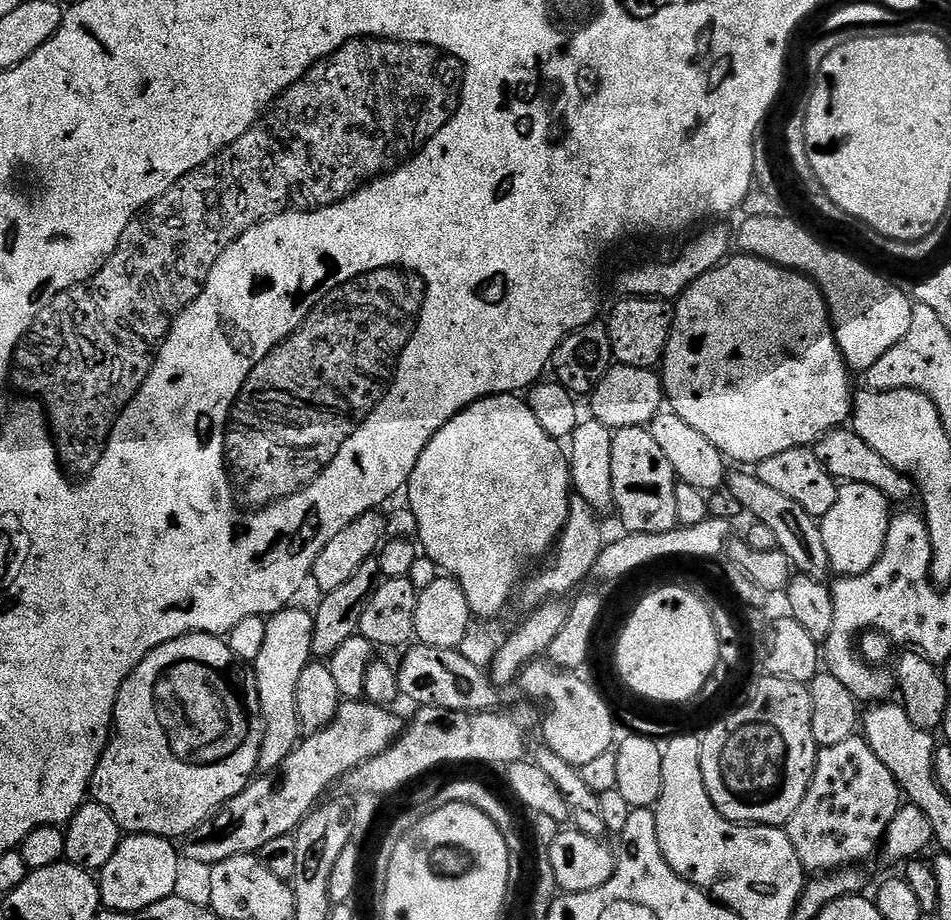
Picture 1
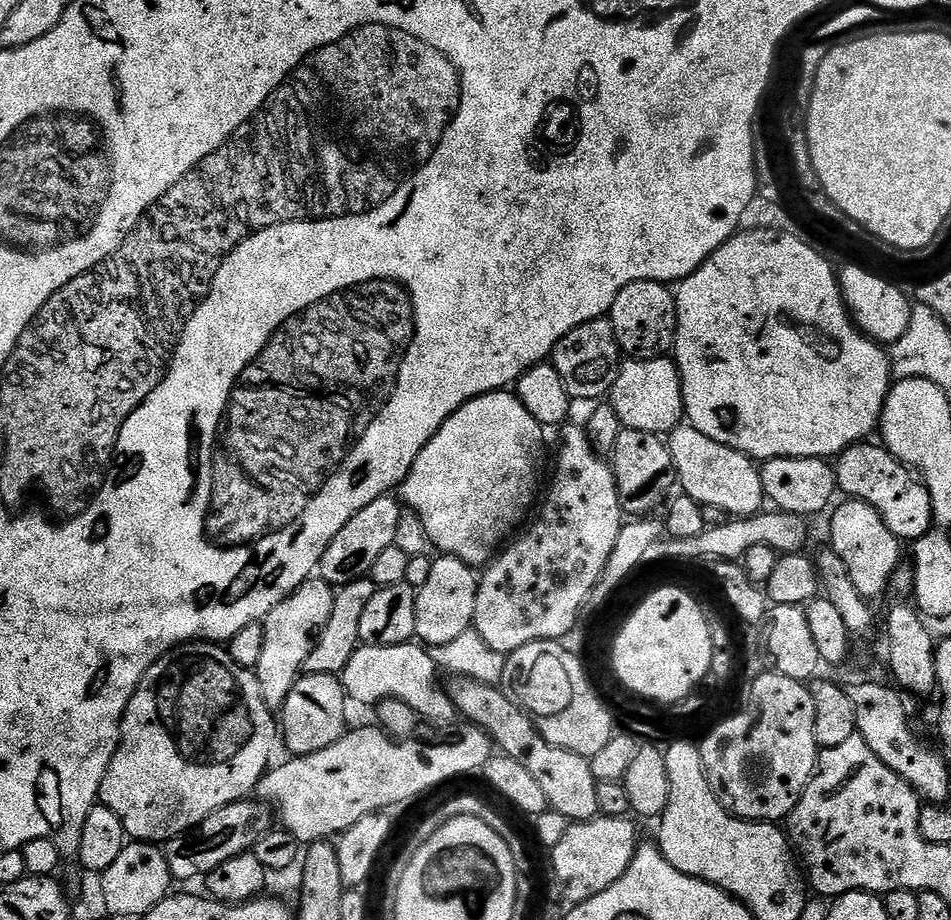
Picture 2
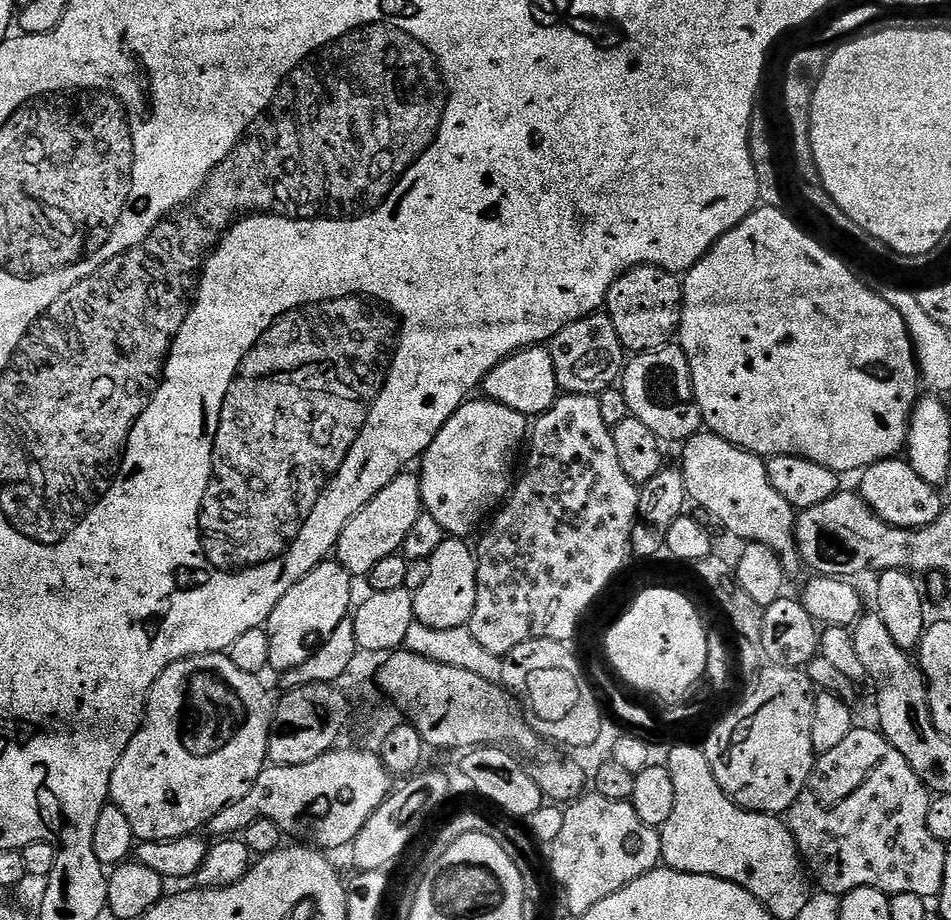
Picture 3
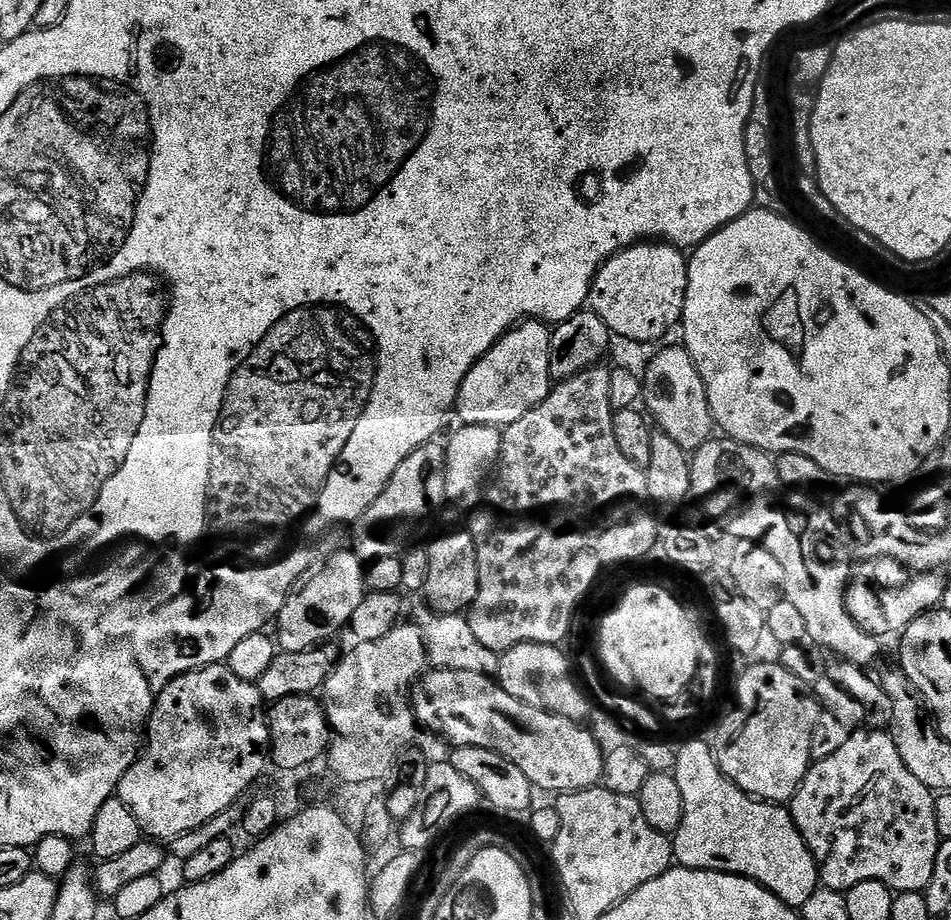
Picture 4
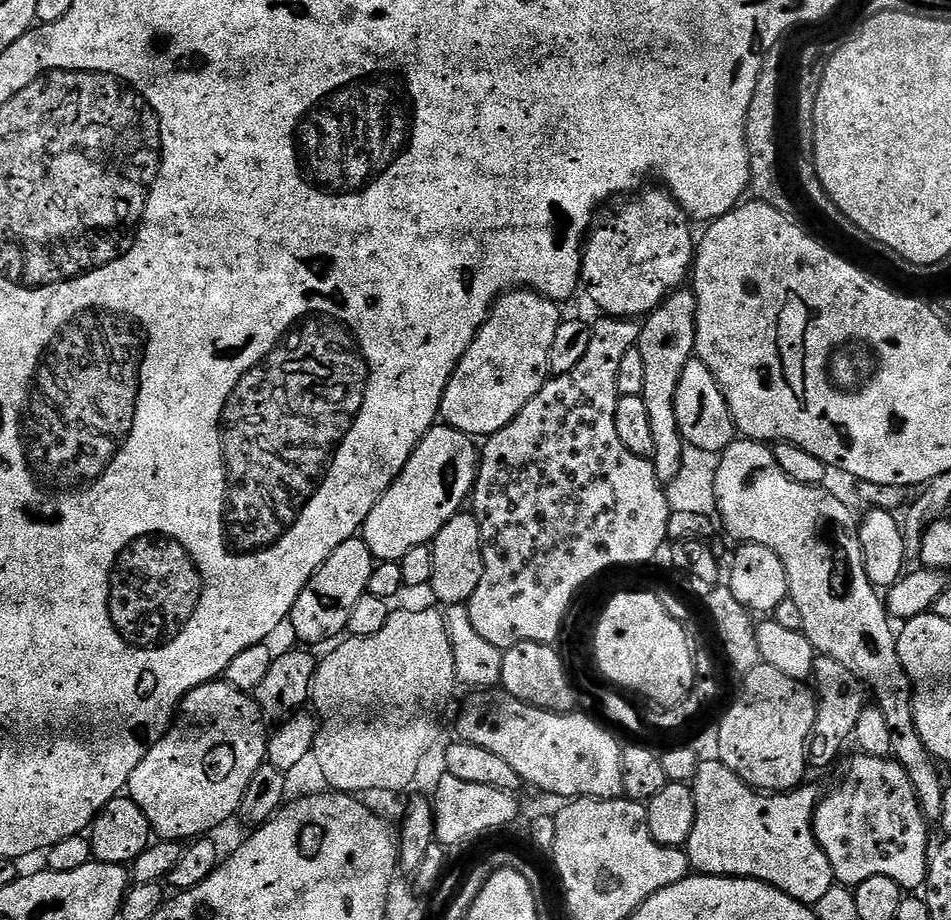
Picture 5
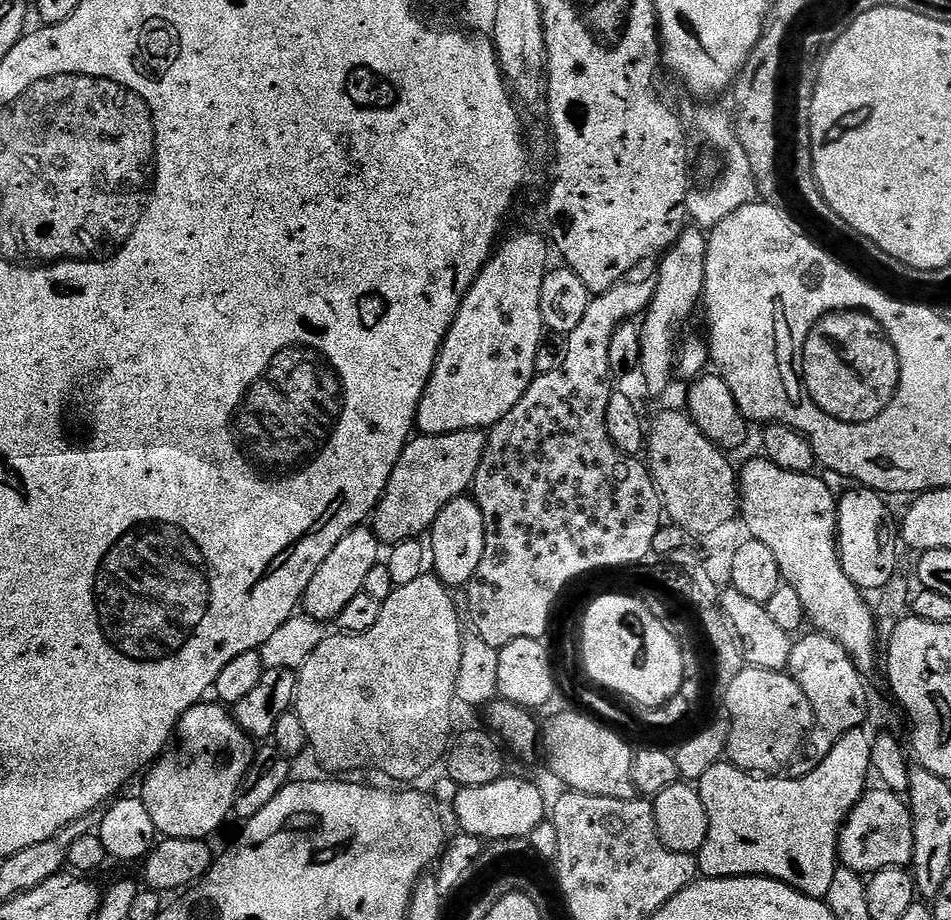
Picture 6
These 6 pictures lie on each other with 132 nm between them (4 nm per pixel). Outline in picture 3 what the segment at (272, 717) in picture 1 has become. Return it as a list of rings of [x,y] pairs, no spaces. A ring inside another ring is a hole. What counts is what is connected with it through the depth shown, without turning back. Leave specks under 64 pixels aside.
[[[329,558],[314,570],[310,570],[310,574],[306,574],[306,578],[302,578],[294,586],[290,586],[290,590],[286,590],[286,594],[282,594],[282,602],[278,602],[278,606],[274,606],[266,625],[266,631],[270,638],[268,668],[271,671],[274,670],[276,674],[283,674],[294,666],[302,666],[302,662],[306,662],[310,655],[308,643],[315,636],[327,638],[334,630],[338,630],[338,626],[343,620],[349,619],[350,609],[354,604],[352,584],[354,584],[354,577],[342,565],[336,563],[335,559]]]

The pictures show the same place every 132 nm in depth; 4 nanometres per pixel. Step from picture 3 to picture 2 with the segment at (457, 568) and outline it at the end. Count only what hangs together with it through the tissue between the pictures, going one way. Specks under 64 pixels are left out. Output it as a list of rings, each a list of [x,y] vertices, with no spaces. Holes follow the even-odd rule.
[[[437,555],[430,566],[430,578],[426,578],[426,586],[416,593],[416,613],[414,626],[415,639],[429,649],[446,646],[446,642],[454,642],[462,634],[466,634],[476,618],[476,599],[478,598],[478,576],[473,565],[462,562],[453,556]]]

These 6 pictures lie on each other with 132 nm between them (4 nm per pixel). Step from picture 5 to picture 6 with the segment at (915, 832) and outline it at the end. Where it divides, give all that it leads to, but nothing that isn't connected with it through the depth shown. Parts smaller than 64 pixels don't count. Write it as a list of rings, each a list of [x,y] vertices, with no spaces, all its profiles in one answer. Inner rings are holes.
[[[883,786],[865,791],[840,827],[836,841],[838,860],[851,872],[871,874],[883,868],[908,868],[914,854],[912,809],[903,795]]]

